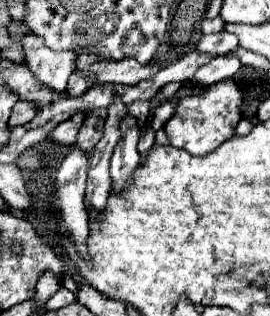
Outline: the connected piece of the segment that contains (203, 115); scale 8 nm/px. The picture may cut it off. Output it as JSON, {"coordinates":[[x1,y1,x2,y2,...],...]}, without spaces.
{"coordinates":[[224,79,212,87,208,87,202,95,184,97,174,107,174,115,164,123,166,137,170,139,172,147,186,149,190,155,208,155,220,143,228,141,234,135,234,127,240,121,240,103,242,103,242,91,232,79]]}

